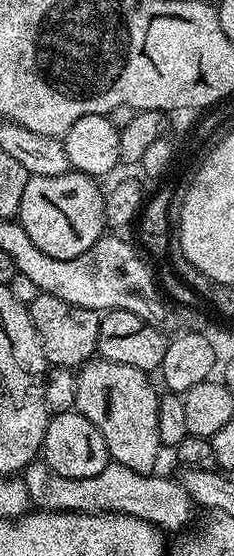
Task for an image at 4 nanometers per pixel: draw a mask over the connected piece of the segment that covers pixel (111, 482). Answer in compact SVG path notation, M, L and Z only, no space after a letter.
M37 459L27 465L20 480L29 493L31 504L43 512L120 513L149 521L166 533L178 531L187 525L194 501L179 480L158 474L133 471L110 461L102 471L88 479L70 479L58 475L42 459Z

